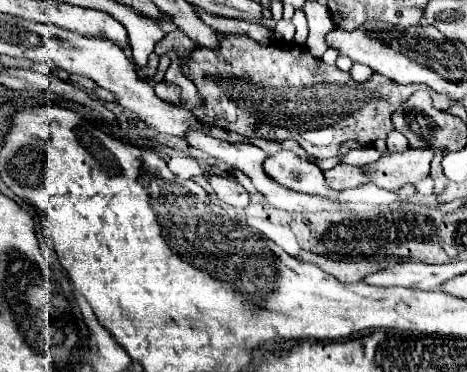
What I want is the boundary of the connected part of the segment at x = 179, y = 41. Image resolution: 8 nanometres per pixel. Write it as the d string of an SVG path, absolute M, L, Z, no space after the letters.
M175 30L171 34L167 34L155 47L157 55L167 54L171 50L175 50L179 56L187 58L189 52L196 47L196 44L183 30Z

